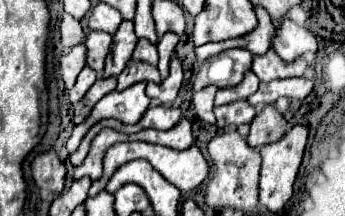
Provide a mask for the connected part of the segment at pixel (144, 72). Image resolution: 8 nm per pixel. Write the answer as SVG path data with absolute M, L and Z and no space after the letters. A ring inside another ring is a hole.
M129 61L127 67L123 69L123 73L117 77L117 81L119 81L117 89L123 91L123 89L127 89L127 87L139 83L139 81L159 83L161 77L159 77L157 67L153 67L153 65L149 65L149 63L139 63L139 61Z

